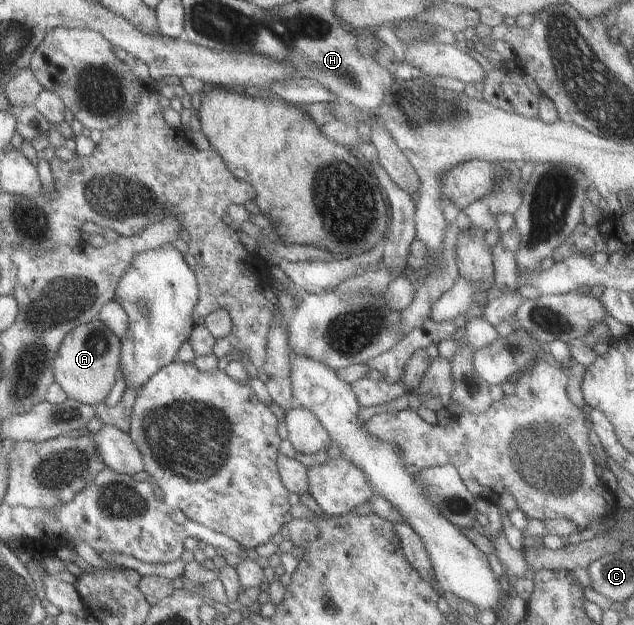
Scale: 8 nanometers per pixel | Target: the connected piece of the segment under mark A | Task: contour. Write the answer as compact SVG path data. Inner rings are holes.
M98 319L80 324L64 335L54 357L52 357L53 382L68 398L84 405L95 405L103 401L119 376L119 338Z

